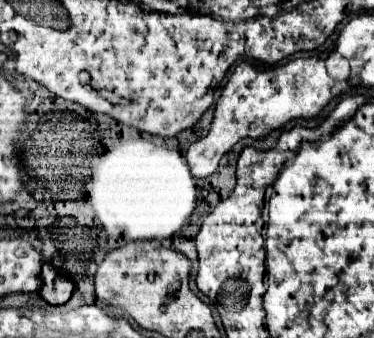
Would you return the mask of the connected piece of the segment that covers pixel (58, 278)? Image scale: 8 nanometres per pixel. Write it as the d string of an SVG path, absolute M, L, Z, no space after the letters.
M52 271L50 277L44 277L44 285L40 289L42 299L46 299L52 305L62 305L72 297L74 283L64 275L64 271Z

